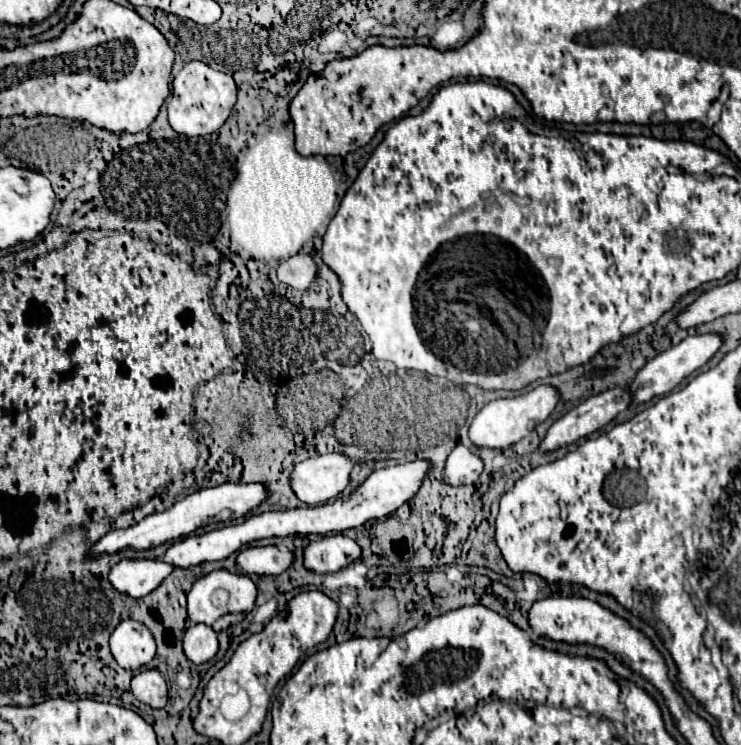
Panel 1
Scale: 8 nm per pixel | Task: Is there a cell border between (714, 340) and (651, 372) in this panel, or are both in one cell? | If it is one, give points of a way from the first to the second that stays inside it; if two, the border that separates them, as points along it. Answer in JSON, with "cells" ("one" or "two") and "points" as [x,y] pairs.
{"cells":"one","points":[[654,367]]}

